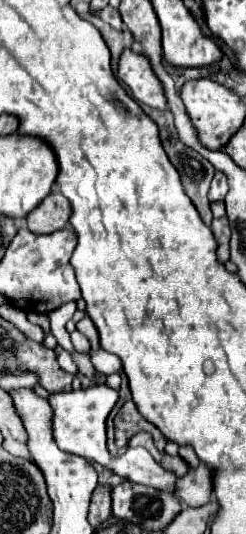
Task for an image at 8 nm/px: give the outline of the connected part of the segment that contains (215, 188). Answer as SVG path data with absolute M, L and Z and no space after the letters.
M216 171L214 179L212 179L212 185L210 185L210 193L208 193L208 197L210 197L210 201L212 201L212 203L214 203L214 201L224 201L226 193L228 193L226 177L222 177L222 173L220 173L220 171Z

